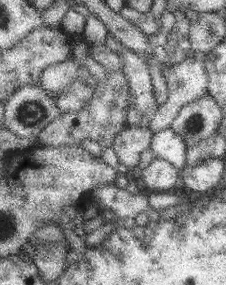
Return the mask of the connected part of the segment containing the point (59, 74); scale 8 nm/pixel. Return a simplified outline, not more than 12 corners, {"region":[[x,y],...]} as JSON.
{"region":[[70,58],[44,70],[42,88],[63,92],[76,78],[92,78]]}

